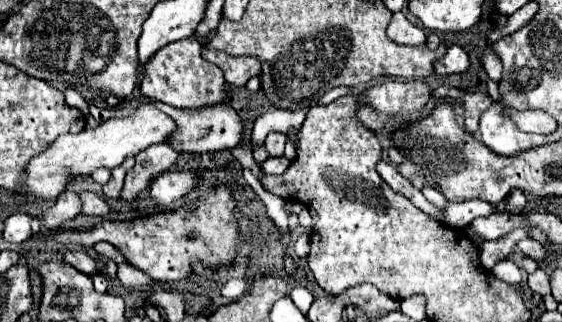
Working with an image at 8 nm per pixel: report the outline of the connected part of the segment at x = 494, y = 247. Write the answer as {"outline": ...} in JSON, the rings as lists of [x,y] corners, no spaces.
{"outline":[[[518,228],[494,241],[483,242],[479,248],[480,262],[484,270],[491,270],[495,264],[505,260],[516,244],[527,237],[526,230]]]}

